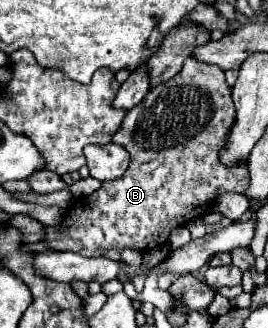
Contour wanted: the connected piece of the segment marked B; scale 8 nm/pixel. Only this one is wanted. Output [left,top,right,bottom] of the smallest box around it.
[42,57,250,257]

